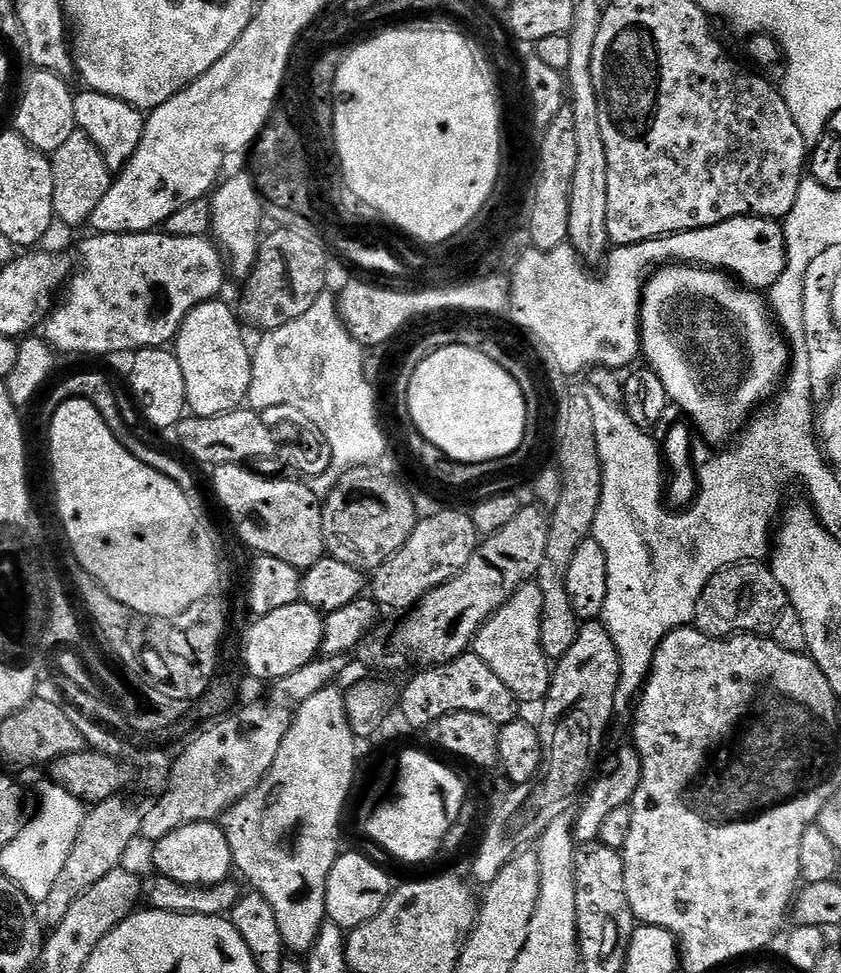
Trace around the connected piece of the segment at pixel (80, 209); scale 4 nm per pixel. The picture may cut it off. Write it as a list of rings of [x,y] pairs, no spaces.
[[[76,131],[64,145],[51,153],[54,174],[54,216],[64,224],[84,224],[91,221],[94,210],[110,190],[114,176],[108,171],[106,162],[85,132]]]

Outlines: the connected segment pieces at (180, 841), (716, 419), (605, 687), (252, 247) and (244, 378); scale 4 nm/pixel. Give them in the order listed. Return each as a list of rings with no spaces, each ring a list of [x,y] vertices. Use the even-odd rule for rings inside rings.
[[[211,820],[178,826],[178,830],[170,830],[166,838],[155,841],[151,848],[155,871],[191,888],[209,888],[229,879],[234,872],[230,842],[226,842],[223,827]]]
[[[670,263],[667,266],[657,267],[649,276],[641,300],[640,340],[642,343],[643,359],[648,359],[645,360],[647,367],[655,370],[658,378],[662,378],[662,386],[666,386],[666,394],[669,401],[680,408],[681,413],[694,425],[695,431],[699,435],[701,432],[705,436],[701,437],[712,446],[727,445],[747,425],[748,421],[753,419],[754,413],[761,407],[759,404],[763,400],[771,398],[772,391],[774,391],[774,396],[777,389],[781,387],[780,379],[783,376],[787,377],[790,372],[790,349],[785,337],[781,335],[777,325],[774,323],[774,317],[769,305],[766,303],[765,297],[759,291],[753,291],[750,288],[741,286],[727,272],[697,267],[694,264]]]
[[[583,623],[570,650],[557,661],[551,688],[540,708],[542,718],[538,720],[537,732],[542,742],[544,785],[534,794],[537,805],[541,805],[543,800],[557,800],[559,805],[567,803],[589,776],[606,730],[616,716],[620,674],[617,648],[603,623]]]
[[[247,171],[240,172],[237,176],[226,180],[210,196],[212,206],[211,235],[227,257],[226,264],[231,275],[233,272],[240,279],[240,282],[244,282],[247,281],[248,273],[251,272],[252,267],[256,265],[256,255],[260,253],[262,239],[260,219],[264,216],[266,204],[261,199],[261,194]]]
[[[220,298],[207,300],[206,303],[190,310],[174,341],[178,366],[182,366],[182,378],[186,378],[188,408],[191,415],[196,418],[235,412],[247,401],[250,390],[252,381],[250,344],[248,348],[247,342],[244,341],[245,329],[233,305],[231,308],[222,301]]]

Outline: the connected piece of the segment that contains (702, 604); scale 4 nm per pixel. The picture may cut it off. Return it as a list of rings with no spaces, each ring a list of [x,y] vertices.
[[[745,562],[729,564],[706,582],[702,594],[696,603],[696,619],[694,627],[704,635],[723,640],[727,637],[743,636],[745,634],[771,633],[774,622],[778,622],[778,614],[789,607],[786,590],[782,590],[782,582],[774,578],[771,567],[764,562]]]

